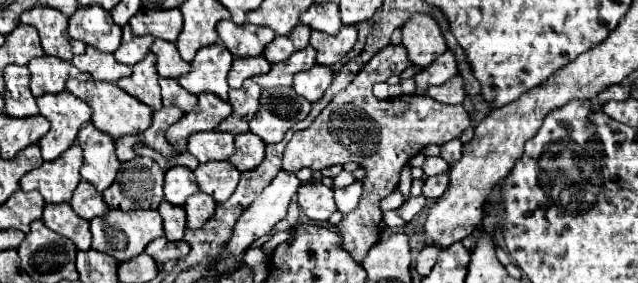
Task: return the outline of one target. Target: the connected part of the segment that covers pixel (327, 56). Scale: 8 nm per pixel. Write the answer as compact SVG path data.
M341 27L337 35L325 35L321 31L311 33L311 47L317 51L317 63L331 67L341 61L357 41L357 27Z

